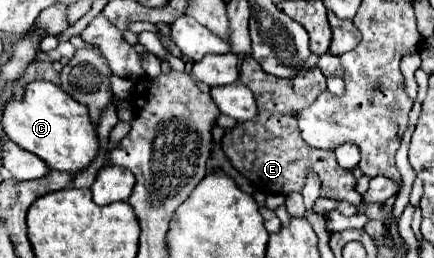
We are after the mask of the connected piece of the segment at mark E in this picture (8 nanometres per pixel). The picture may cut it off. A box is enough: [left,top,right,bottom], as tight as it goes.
[222,56,364,206]

